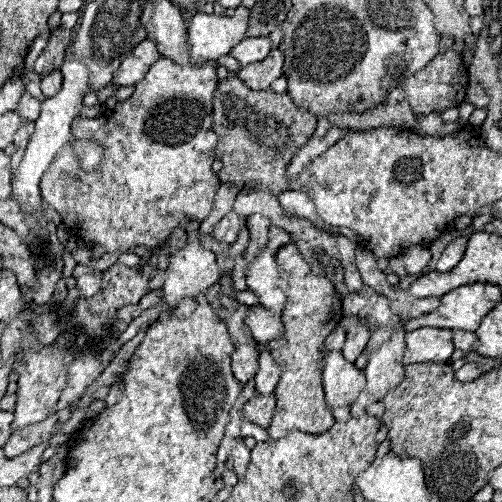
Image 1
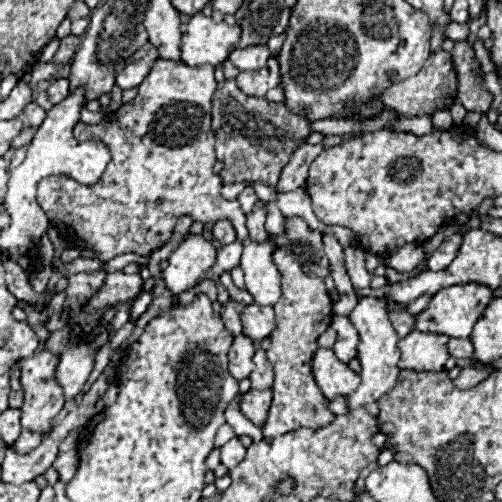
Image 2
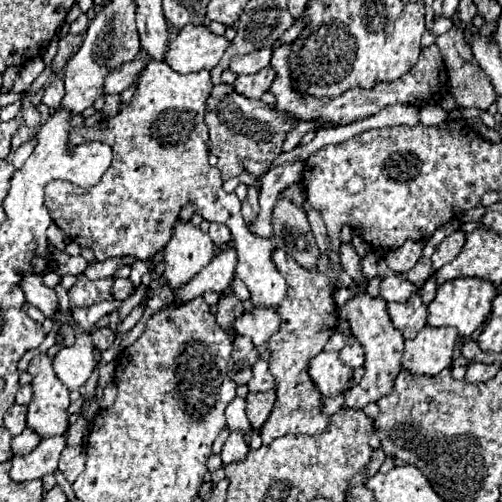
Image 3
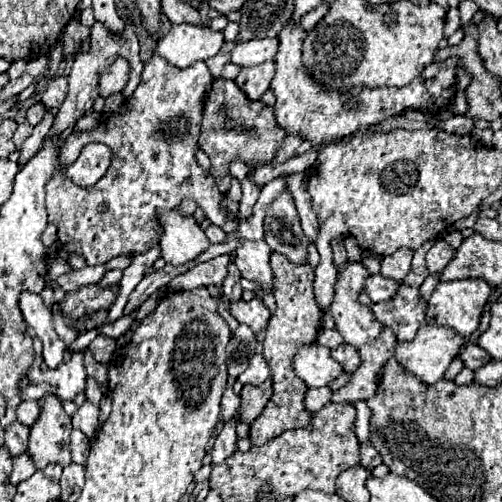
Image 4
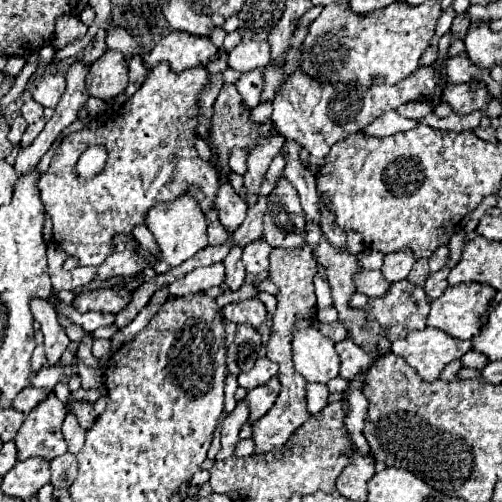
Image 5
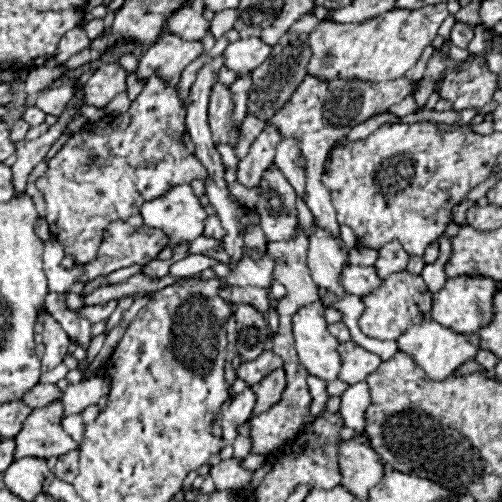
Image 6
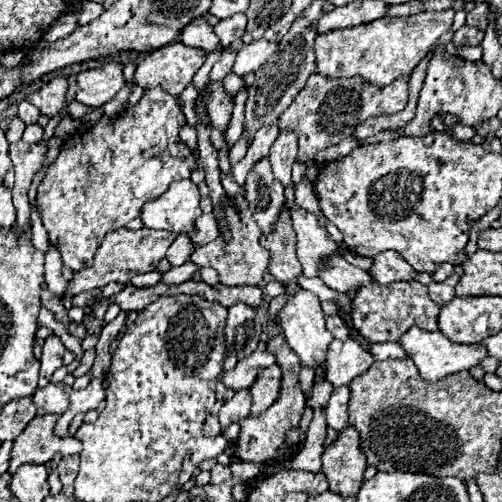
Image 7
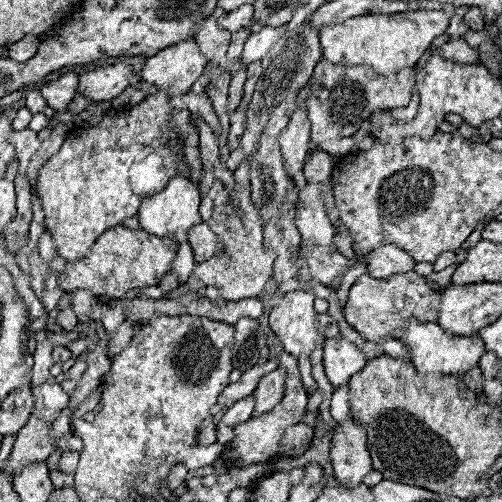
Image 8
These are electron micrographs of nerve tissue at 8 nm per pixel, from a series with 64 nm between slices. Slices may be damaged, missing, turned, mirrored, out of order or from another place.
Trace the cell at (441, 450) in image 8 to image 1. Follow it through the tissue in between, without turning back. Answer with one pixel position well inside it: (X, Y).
(466, 430)

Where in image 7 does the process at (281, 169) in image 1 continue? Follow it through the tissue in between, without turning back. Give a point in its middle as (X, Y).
(220, 105)

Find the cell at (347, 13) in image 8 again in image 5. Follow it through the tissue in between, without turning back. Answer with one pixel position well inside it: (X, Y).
(366, 3)

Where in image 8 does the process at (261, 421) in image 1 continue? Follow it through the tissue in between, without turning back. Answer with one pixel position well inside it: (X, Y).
(270, 391)

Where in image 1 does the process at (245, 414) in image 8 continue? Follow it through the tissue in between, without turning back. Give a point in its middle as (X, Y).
(240, 455)

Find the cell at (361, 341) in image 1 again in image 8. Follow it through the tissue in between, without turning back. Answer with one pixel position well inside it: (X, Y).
(341, 359)

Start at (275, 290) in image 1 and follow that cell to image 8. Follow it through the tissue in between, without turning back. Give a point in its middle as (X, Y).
(98, 177)

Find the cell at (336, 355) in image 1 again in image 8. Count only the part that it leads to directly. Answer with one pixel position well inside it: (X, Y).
(291, 317)

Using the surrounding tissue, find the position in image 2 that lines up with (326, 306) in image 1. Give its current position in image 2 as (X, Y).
(316, 308)

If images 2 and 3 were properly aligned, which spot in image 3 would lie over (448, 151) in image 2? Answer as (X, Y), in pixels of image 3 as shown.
(446, 146)

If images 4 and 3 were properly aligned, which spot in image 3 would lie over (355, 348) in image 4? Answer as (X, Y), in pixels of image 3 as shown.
(363, 348)

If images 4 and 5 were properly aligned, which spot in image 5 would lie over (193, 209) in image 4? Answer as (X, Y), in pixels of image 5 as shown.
(196, 206)

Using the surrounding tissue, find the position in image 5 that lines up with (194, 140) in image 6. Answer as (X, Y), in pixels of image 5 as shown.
(198, 138)

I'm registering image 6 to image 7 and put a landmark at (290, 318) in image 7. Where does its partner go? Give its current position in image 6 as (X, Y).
(296, 324)

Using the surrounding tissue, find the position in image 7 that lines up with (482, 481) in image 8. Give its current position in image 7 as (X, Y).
(483, 460)

